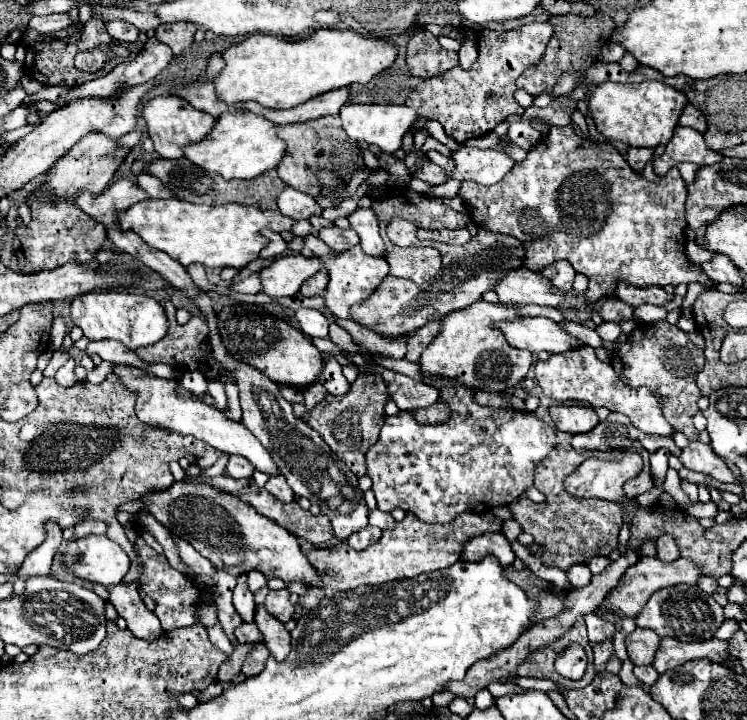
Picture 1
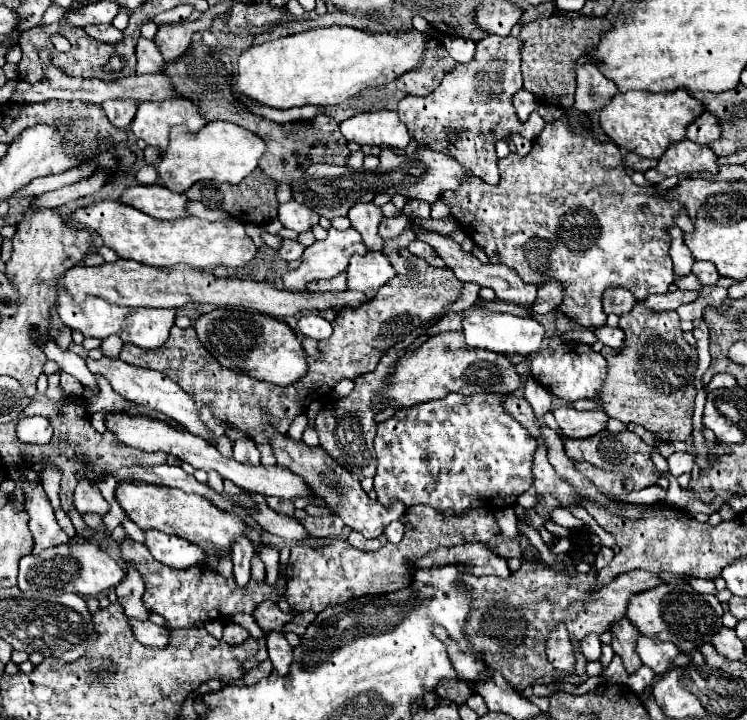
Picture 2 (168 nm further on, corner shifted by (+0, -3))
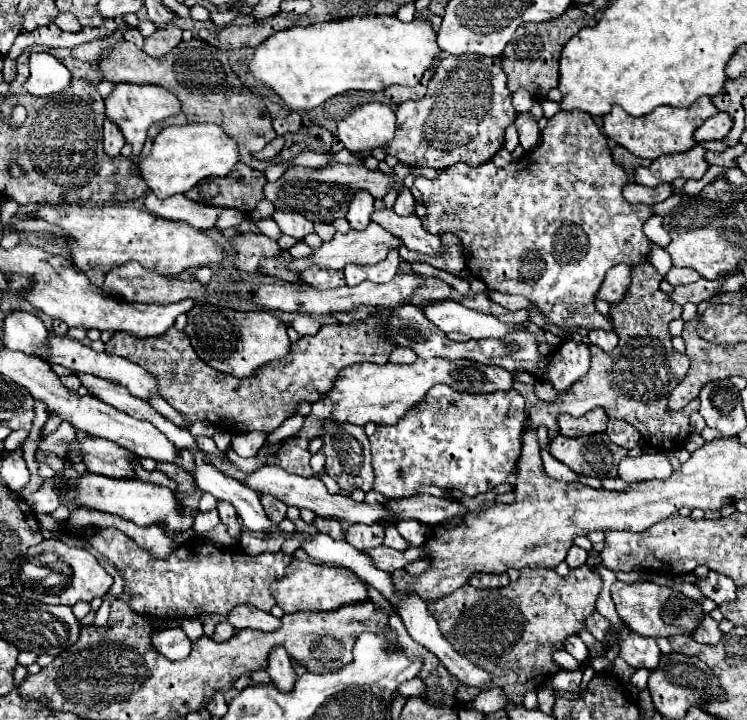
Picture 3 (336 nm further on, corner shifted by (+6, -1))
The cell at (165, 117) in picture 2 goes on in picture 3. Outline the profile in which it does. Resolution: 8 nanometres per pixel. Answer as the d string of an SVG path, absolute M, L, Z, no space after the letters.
M120 83L112 91L112 95L106 99L106 117L110 121L116 121L116 125L120 125L120 131L126 137L126 141L132 145L134 155L138 155L142 151L142 147L146 143L146 131L150 129L150 125L160 123L178 113L182 113L182 105L180 105L178 97L168 93L166 89L160 89L158 85Z

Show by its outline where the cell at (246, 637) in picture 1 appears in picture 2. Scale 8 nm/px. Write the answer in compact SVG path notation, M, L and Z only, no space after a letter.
M226 623L224 627L224 637L222 637L226 643L230 645L236 645L236 643L244 643L248 639L248 631L236 623Z

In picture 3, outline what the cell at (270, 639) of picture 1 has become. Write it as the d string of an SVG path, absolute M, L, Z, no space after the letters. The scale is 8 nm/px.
M278 645L278 647L274 647L270 651L266 671L270 673L270 679L276 683L276 687L280 691L292 689L292 685L296 681L296 673L294 673L294 669L290 665L290 657L288 657L288 653L286 653L284 647Z

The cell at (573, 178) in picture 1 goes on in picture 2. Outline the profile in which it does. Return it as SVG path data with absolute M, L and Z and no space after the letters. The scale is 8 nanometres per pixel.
M562 115L558 121L554 123L548 123L542 133L534 139L534 145L532 145L532 151L526 155L526 157L518 157L516 153L510 153L506 159L500 159L498 167L500 167L500 181L496 185L488 185L484 183L482 179L474 177L474 175L466 175L466 183L462 183L462 187L458 187L458 191L444 191L442 201L448 201L450 205L450 215L458 221L458 225L462 227L462 231L466 231L472 241L476 245L480 245L490 263L502 263L510 269L514 269L524 283L534 283L536 287L544 281L550 281L550 279L556 279L562 289L564 289L564 299L562 299L562 305L558 307L558 313L566 315L570 321L578 323L580 327L584 329L596 329L596 327L602 327L606 325L606 313L602 311L602 293L608 289L608 287L626 287L634 293L636 299L646 299L648 295L652 293L666 293L668 287L672 285L672 259L668 255L668 249L670 249L670 237L666 233L666 227L674 223L674 215L682 209L682 205L678 201L666 201L664 197L658 197L654 195L656 193L656 187L638 187L628 171L624 169L622 165L622 153L620 149L606 141L598 141L594 135L592 135L592 129L590 129L590 117L588 115L580 115L580 121L584 125L584 131L576 131L570 127L570 123L566 121L566 115Z

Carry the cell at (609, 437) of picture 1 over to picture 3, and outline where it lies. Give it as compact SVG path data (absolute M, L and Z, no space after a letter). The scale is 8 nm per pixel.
M594 433L574 439L558 435L550 443L550 453L578 475L616 479L618 463L628 455L628 449L614 445L606 433Z

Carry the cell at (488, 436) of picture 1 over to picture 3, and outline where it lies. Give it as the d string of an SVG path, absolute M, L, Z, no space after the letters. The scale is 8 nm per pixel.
M434 385L428 393L428 397L424 399L424 403L416 405L416 409L410 409L404 419L400 419L396 425L378 425L376 427L376 433L370 437L370 445L372 445L372 463L374 463L374 475L376 475L376 481L374 481L374 491L382 493L382 491L400 491L396 495L384 495L388 499L392 497L412 497L412 495L418 495L420 487L430 487L430 485L436 485L440 489L446 489L446 491L462 491L464 495L478 495L478 493L486 493L490 489L494 489L496 485L500 483L506 483L508 477L516 471L516 461L520 457L520 451L522 451L522 433L524 433L524 427L526 427L526 411L524 397L510 389L510 391L494 391L494 393L486 393L486 395L472 395L472 393L460 393L460 391L454 391L450 389L448 385Z

